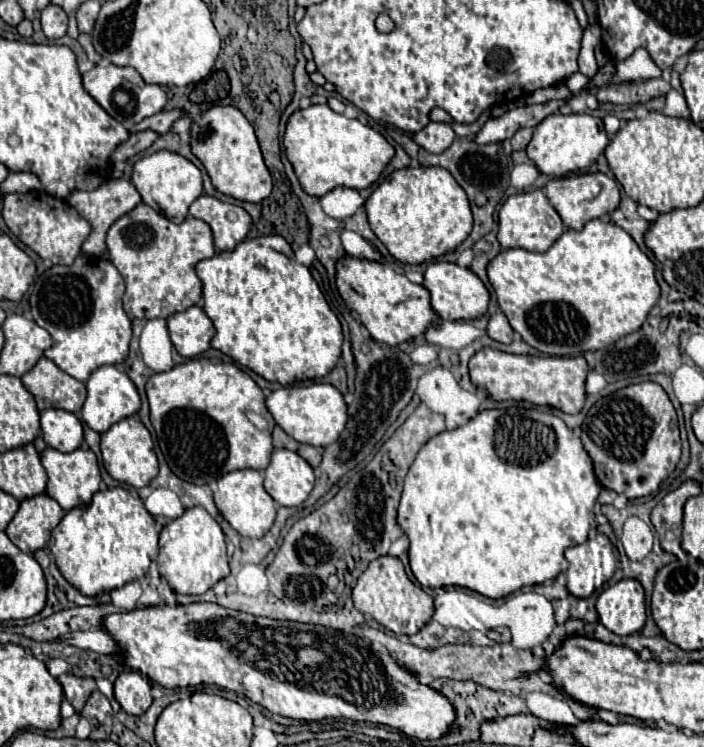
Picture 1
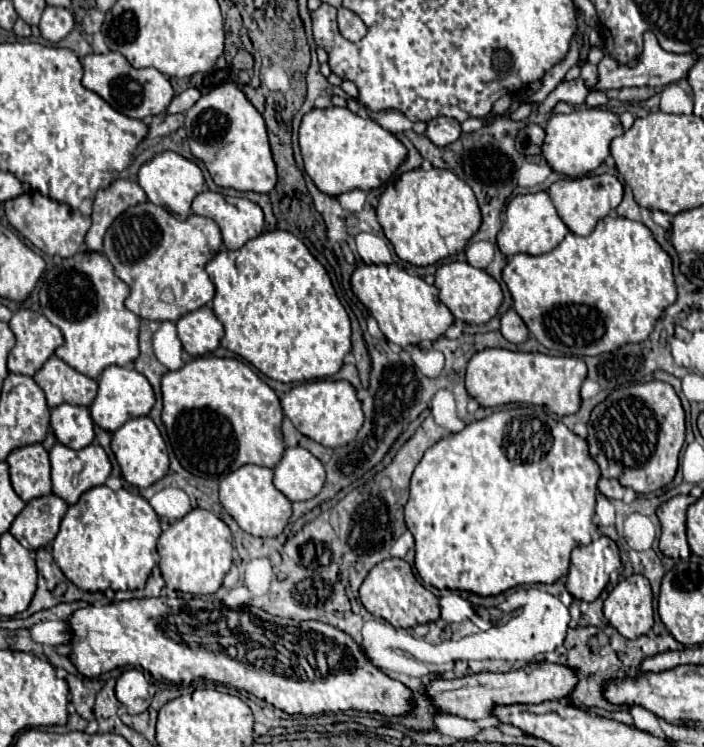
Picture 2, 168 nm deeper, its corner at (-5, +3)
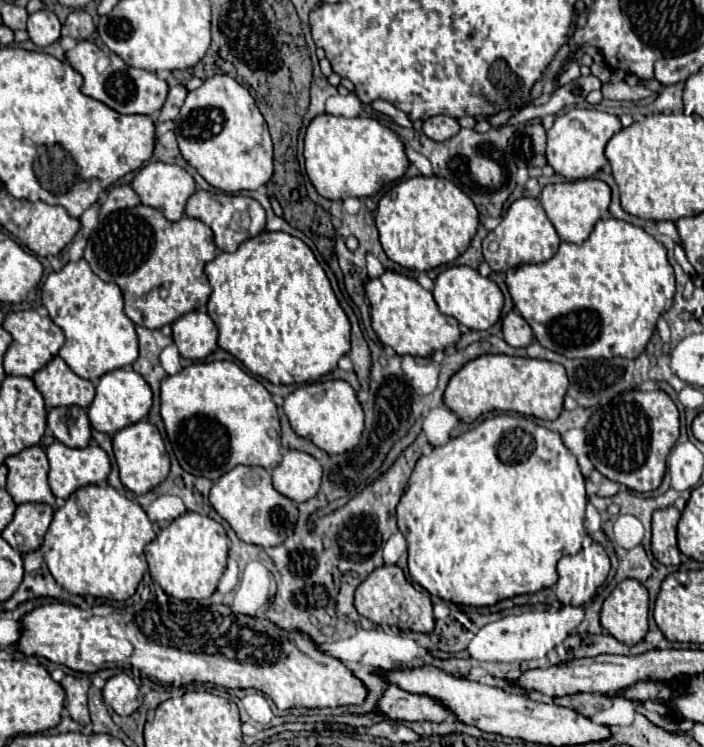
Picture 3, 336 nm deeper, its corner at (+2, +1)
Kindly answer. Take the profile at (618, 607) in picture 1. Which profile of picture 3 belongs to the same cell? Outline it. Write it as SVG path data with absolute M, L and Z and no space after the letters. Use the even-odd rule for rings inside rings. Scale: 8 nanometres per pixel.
M622 580L604 600L602 628L622 644L638 644L648 632L648 590L638 580Z

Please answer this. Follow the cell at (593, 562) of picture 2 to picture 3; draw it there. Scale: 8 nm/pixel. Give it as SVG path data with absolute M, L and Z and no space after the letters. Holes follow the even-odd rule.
M596 542L574 556L564 556L558 562L558 582L554 588L558 600L568 606L582 606L590 602L598 586L606 580L610 568L605 549Z

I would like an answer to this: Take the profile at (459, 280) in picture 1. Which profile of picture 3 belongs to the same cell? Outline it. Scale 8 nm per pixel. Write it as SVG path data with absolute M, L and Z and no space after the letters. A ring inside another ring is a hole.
M450 266L442 270L434 282L432 294L442 314L456 318L470 330L488 330L500 318L500 310L504 304L500 288L490 278L484 278L478 270L470 266Z

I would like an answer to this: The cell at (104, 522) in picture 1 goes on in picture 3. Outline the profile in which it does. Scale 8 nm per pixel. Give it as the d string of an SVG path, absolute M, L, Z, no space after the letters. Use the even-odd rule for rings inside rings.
M90 484L78 488L66 504L54 512L40 552L54 580L70 594L126 600L134 596L148 570L144 546L154 538L152 522L138 502L120 496L108 484Z

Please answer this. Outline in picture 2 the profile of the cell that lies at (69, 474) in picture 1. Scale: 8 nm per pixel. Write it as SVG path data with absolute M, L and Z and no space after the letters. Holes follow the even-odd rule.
M57 442L57 444L51 448L49 458L51 458L53 494L57 494L59 498L63 498L67 504L75 504L75 502L79 500L79 496L81 496L83 492L87 492L89 488L95 488L95 486L105 484L107 476L111 474L109 456L107 456L107 452L101 448L101 444L97 444L97 442L85 446L83 450L73 450L73 448L67 448L65 444Z

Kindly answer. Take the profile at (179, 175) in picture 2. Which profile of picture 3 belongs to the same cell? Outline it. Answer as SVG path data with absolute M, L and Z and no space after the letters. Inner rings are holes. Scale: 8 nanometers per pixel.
M150 162L138 170L132 188L142 204L158 208L170 222L176 222L184 216L186 200L196 192L196 182L176 164Z

